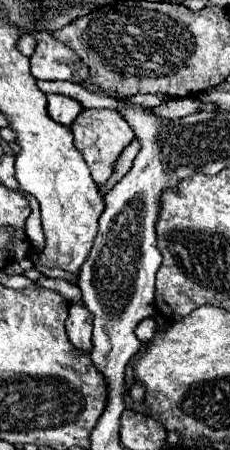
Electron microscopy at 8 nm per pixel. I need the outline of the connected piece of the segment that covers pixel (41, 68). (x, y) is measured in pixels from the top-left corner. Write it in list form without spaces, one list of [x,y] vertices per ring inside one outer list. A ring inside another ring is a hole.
[[[34,33],[38,39],[36,53],[30,57],[30,71],[36,79],[82,83],[88,77],[88,67],[78,61],[70,47],[58,43],[50,33]]]

